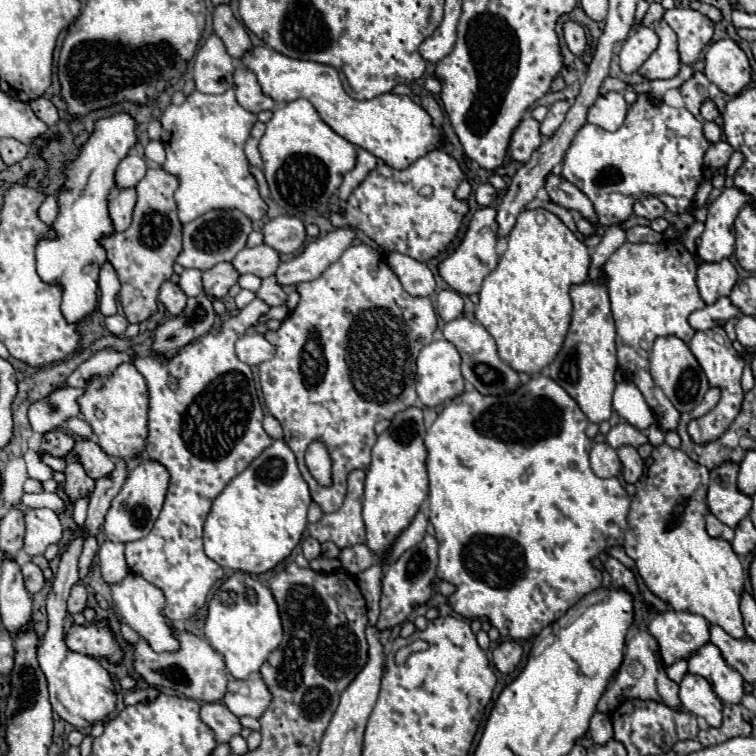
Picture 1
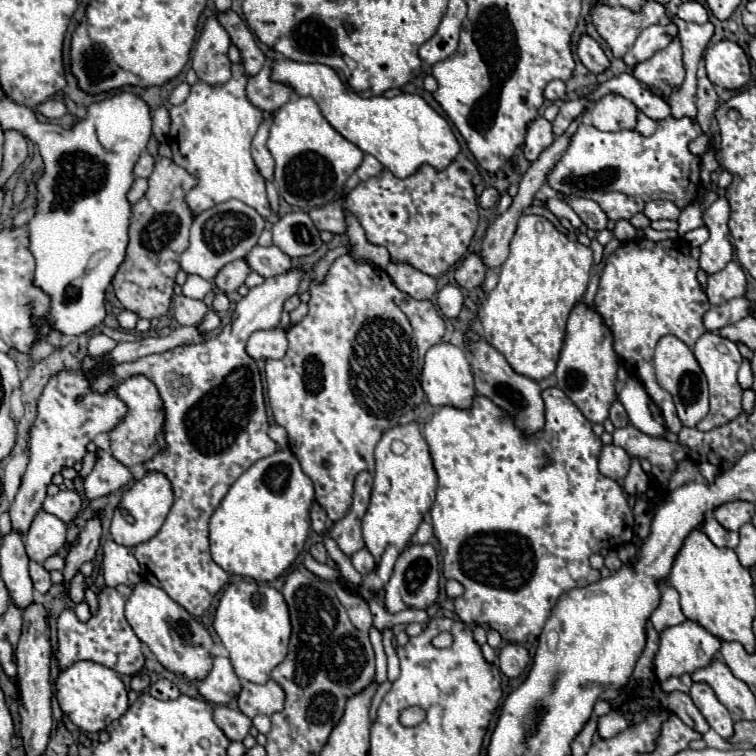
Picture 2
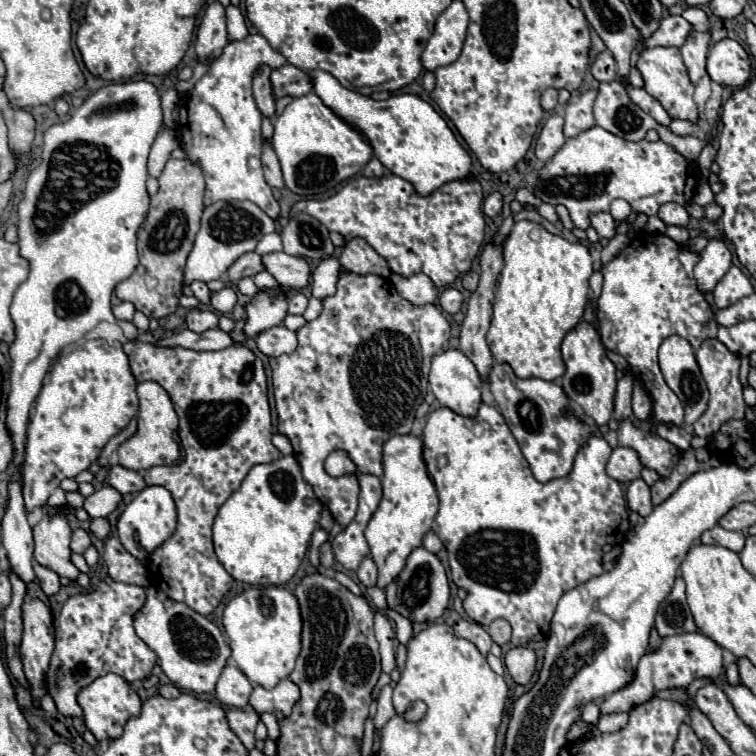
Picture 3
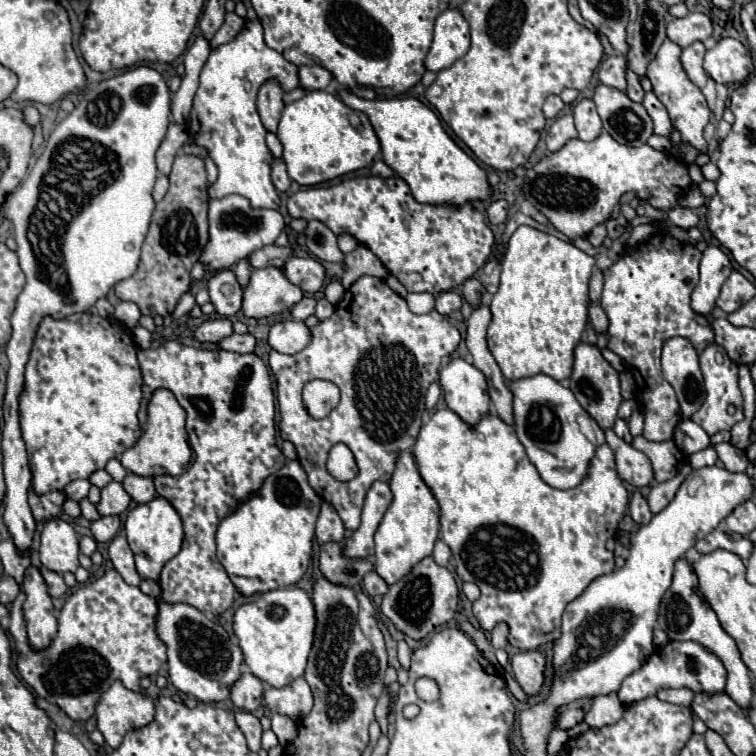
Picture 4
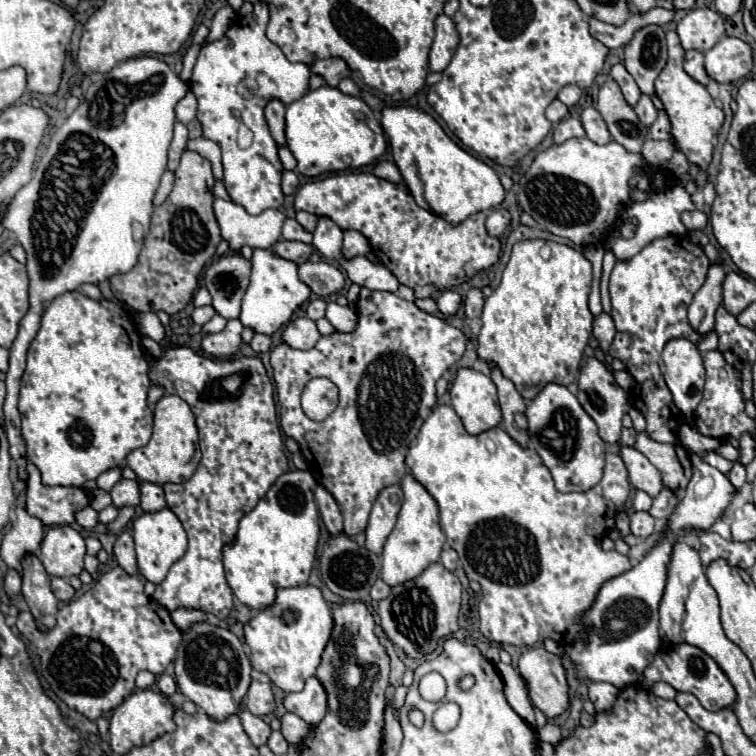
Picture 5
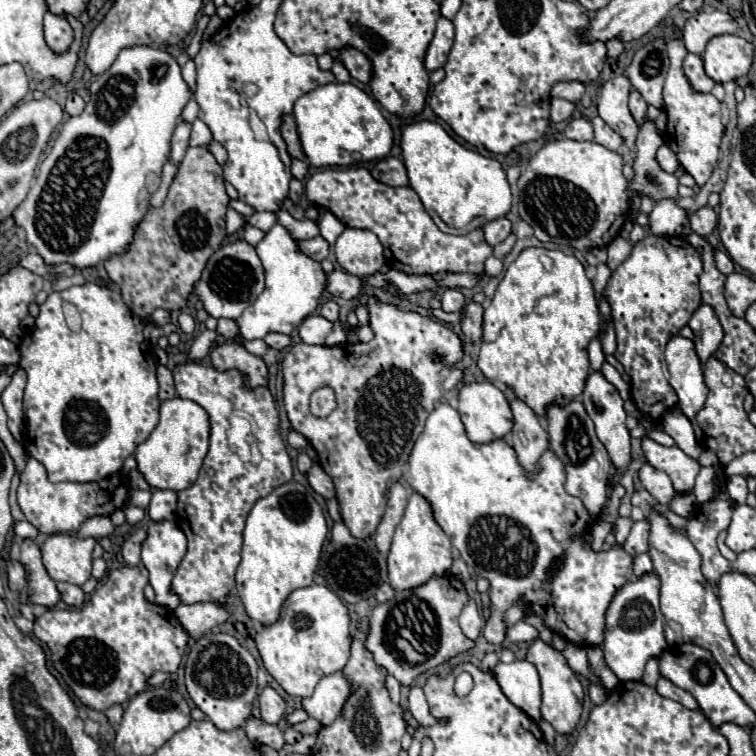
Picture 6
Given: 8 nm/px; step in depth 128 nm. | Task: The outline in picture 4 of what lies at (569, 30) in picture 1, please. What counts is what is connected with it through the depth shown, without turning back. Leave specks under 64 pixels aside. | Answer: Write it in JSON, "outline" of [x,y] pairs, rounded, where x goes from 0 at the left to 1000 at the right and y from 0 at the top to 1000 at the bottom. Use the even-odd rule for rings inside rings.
{"outline":[[[807,74],[794,82],[791,87],[791,106],[796,111],[812,114],[817,119],[828,119],[828,106],[825,106],[825,85],[828,79],[823,74]]]}

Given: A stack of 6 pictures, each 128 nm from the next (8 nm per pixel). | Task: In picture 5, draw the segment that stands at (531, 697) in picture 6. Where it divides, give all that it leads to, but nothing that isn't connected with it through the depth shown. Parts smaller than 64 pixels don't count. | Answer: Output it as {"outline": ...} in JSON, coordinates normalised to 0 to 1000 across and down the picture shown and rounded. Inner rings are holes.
{"outline":[[[664,876],[656,878],[656,886],[661,889],[661,894],[667,899],[667,917],[672,923],[672,931],[680,937],[680,942],[685,947],[690,947],[704,963],[709,963],[706,939],[704,939],[704,931],[698,926],[698,913],[693,910],[693,902],[688,899],[688,892],[677,881],[664,878]]]}

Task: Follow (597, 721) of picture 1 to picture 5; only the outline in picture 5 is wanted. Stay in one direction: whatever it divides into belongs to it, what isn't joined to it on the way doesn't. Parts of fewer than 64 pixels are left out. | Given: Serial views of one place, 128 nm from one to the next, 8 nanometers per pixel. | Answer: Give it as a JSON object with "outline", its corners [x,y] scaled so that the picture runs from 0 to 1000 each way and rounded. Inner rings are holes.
{"outline":[[[780,902],[778,913],[780,913],[780,926],[783,926],[791,944],[807,939],[815,929],[815,921],[817,921],[817,913],[802,902]]]}

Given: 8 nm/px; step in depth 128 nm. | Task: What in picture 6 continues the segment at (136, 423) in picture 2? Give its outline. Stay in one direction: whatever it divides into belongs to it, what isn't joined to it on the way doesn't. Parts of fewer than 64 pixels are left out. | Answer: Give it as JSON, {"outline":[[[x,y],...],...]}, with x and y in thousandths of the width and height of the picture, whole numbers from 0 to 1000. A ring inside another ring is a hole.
{"outline":[[[225,526],[212,534],[212,558],[204,571],[180,593],[180,611],[185,627],[193,632],[198,646],[243,648],[265,624],[265,614],[275,598],[275,548],[254,529]]]}

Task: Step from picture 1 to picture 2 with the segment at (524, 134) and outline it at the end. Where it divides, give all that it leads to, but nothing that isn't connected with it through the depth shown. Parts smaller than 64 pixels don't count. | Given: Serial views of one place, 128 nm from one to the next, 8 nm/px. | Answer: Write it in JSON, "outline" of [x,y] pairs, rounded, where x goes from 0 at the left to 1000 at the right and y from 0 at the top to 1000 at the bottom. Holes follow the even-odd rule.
{"outline":[[[717,153],[706,156],[696,169],[696,183],[693,183],[693,196],[690,196],[696,212],[701,212],[701,214],[709,212],[714,206],[714,201],[720,196],[725,196],[725,190],[730,190],[730,185],[733,185],[730,164]]]}

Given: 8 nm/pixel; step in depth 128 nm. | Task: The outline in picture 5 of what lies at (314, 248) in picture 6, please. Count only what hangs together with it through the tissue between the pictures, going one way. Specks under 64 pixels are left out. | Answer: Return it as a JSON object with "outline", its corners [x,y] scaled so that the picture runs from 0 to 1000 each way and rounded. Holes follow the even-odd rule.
{"outline":[[[368,317],[362,325],[360,325],[360,336],[370,339],[370,341],[378,341],[384,347],[392,347],[392,349],[399,349],[410,341],[413,336],[413,325],[410,323],[402,323],[402,320],[381,320],[381,317]]]}

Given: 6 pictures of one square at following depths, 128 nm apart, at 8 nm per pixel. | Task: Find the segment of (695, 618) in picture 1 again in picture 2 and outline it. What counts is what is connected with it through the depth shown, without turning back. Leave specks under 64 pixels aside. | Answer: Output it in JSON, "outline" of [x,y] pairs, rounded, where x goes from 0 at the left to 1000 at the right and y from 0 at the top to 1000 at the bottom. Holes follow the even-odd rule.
{"outline":[[[905,820],[897,828],[878,831],[873,836],[873,857],[870,857],[868,870],[865,870],[868,894],[870,894],[873,902],[878,902],[881,897],[902,894],[905,889],[915,892],[921,884],[929,884],[929,881],[939,878],[939,873],[947,868],[950,860],[952,860],[952,847],[918,820]]]}

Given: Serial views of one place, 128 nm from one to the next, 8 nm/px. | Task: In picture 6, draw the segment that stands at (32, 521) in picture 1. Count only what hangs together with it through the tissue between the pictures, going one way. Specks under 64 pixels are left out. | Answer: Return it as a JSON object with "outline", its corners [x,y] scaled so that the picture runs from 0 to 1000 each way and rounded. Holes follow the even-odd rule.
{"outline":[[[69,706],[56,722],[56,741],[69,767],[108,775],[122,759],[124,712]]]}

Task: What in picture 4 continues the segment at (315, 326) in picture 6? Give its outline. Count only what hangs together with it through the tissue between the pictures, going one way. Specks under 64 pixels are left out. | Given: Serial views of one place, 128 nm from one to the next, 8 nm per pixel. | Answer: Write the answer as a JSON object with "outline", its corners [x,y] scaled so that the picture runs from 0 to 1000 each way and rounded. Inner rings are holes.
{"outline":[[[365,426],[354,439],[354,455],[373,468],[392,468],[407,458],[407,431],[402,426]]]}

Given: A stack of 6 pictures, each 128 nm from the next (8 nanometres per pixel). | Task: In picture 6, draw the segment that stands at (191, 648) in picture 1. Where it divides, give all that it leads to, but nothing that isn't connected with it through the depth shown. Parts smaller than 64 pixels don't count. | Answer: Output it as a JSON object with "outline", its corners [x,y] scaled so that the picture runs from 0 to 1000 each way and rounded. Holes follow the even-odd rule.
{"outline":[[[352,907],[344,921],[341,921],[341,937],[344,937],[344,947],[349,955],[354,958],[368,958],[373,950],[376,950],[376,939],[378,939],[378,931],[373,926],[373,921]]]}

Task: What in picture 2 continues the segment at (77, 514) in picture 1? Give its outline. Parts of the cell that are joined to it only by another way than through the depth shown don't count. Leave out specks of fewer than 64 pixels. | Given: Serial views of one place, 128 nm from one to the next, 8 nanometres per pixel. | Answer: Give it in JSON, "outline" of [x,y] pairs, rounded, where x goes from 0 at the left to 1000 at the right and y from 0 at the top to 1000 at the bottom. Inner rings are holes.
{"outline":[[[127,595],[124,622],[111,635],[111,656],[116,661],[127,661],[167,643],[172,635],[175,627],[164,614],[159,614],[146,598]]]}

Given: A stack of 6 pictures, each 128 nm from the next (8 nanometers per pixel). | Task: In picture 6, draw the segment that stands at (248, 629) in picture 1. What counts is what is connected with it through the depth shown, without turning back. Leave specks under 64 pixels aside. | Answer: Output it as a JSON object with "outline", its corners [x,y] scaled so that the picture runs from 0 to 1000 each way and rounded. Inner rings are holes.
{"outline":[[[421,772],[389,780],[376,796],[370,817],[339,836],[339,857],[352,886],[384,921],[397,923],[413,921],[413,910],[423,894],[455,884],[463,847],[463,815],[455,796],[439,780]]]}

